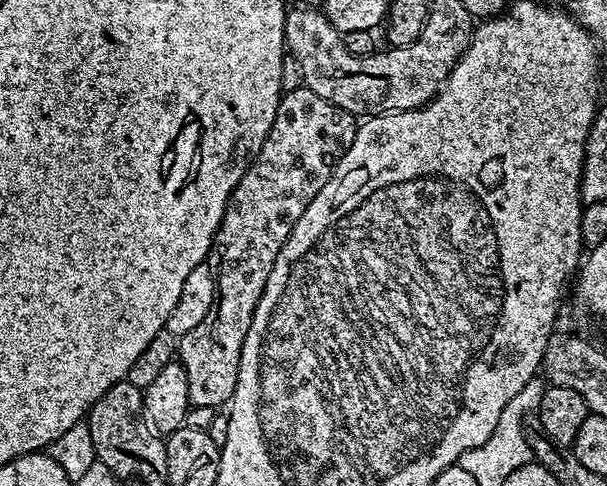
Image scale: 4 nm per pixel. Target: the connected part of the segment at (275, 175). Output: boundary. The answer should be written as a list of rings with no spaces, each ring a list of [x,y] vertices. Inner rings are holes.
[[[305,86],[298,87],[280,95],[273,126],[261,150],[247,165],[241,182],[237,182],[232,190],[227,209],[223,212],[223,220],[219,223],[211,252],[205,261],[215,279],[215,305],[199,325],[193,326],[189,334],[177,340],[177,360],[183,365],[185,378],[189,378],[189,402],[195,410],[219,408],[222,404],[224,407],[230,401],[237,386],[243,343],[249,334],[253,314],[259,310],[261,294],[267,290],[269,274],[275,271],[277,252],[285,245],[286,236],[293,230],[293,226],[307,214],[309,202],[313,202],[315,195],[323,191],[331,171],[337,167],[337,158],[345,154],[355,137],[356,117],[341,110],[341,106],[333,106],[333,102],[325,102],[321,94],[313,94],[313,90]]]

